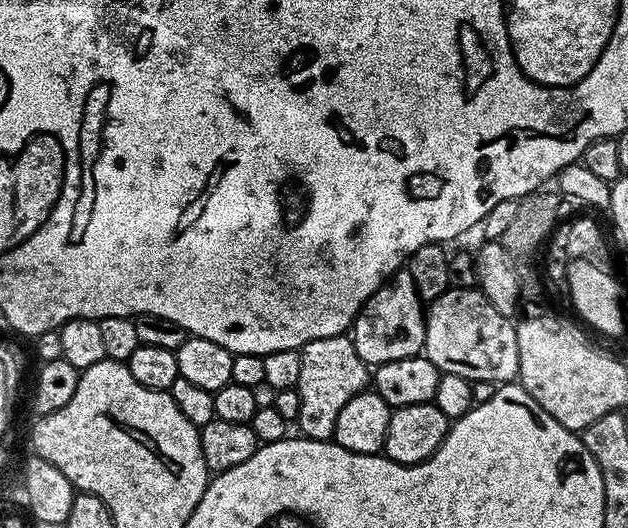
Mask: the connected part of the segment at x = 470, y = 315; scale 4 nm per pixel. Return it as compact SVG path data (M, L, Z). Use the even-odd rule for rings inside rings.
M450 287L439 298L430 301L423 320L423 354L441 372L458 374L473 384L487 382L492 386L510 383L518 377L518 344L514 323L495 310L480 289Z

